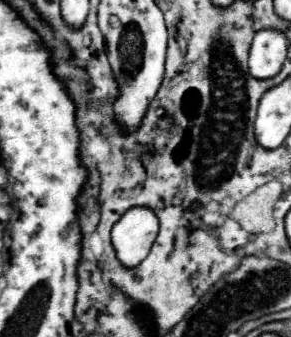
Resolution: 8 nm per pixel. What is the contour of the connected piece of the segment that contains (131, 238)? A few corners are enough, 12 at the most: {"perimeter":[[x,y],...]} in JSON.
{"perimeter":[[127,210],[111,230],[119,264],[147,258],[159,220],[151,210]]}

